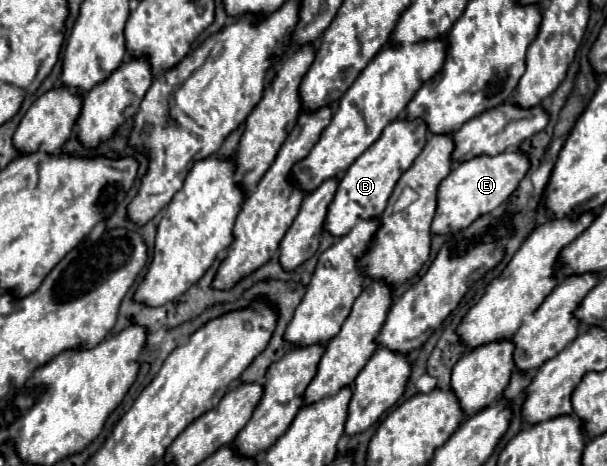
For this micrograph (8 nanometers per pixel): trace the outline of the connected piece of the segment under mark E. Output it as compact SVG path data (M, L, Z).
M522 150L516 152L502 152L496 156L480 154L468 162L458 164L450 176L438 188L438 208L432 222L432 232L446 234L452 230L468 228L480 214L488 214L506 202L520 180L528 174L530 160L528 154Z

